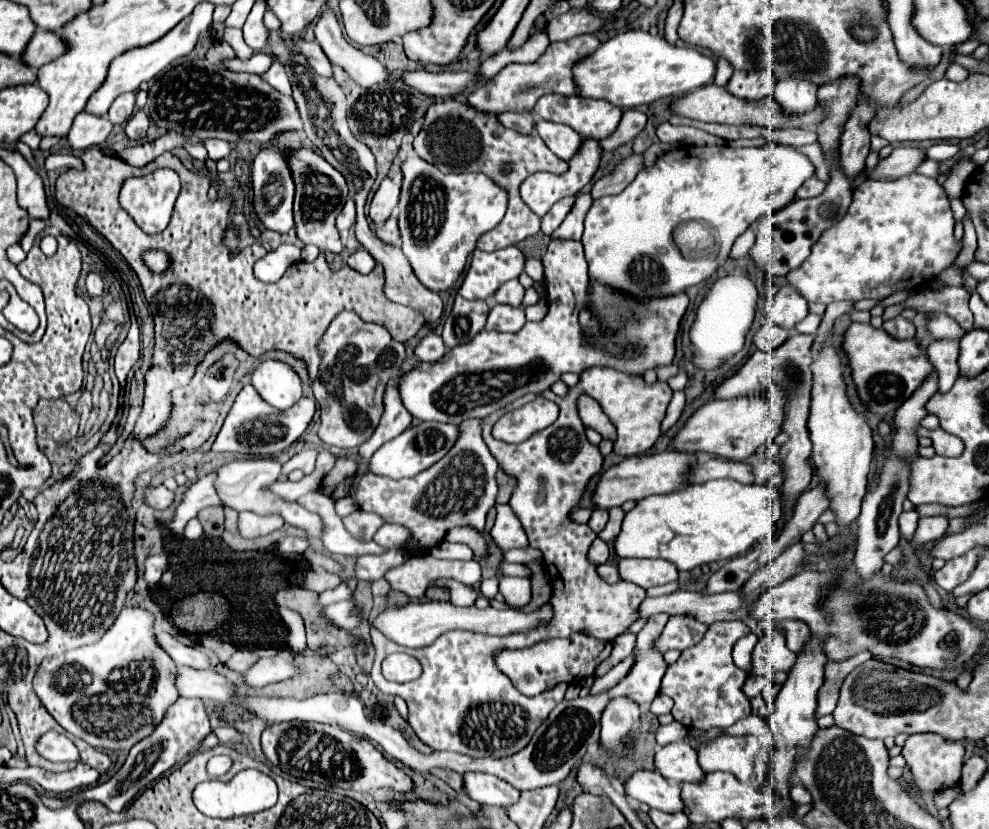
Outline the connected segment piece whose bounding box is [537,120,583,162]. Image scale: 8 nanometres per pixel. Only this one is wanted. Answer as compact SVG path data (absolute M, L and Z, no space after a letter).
M537 120L537 132L543 138L543 142L551 148L551 152L555 156L559 156L561 160L569 162L571 156L575 156L575 152L579 152L581 148L581 138L565 124L555 124L555 122L545 122L545 120Z

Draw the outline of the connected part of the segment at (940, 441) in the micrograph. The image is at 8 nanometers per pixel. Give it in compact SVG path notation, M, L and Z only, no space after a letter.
M919 427L917 430L918 437L929 437L933 440L933 448L939 456L959 456L963 452L963 442L957 438L957 436L951 436L949 432L945 430L930 431L923 427Z

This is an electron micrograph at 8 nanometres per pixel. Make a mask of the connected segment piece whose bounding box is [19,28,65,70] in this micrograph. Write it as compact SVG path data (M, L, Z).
M37 28L35 36L29 40L29 44L23 50L23 54L19 56L19 60L23 64L27 64L29 68L37 70L43 64L47 64L47 62L55 60L57 56L61 56L63 52L65 52L65 44L57 34L47 32L43 28Z

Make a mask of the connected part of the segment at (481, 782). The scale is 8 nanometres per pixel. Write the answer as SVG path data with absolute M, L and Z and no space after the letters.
M465 772L463 774L463 788L467 796L479 804L489 804L489 806L505 806L509 808L517 798L519 790L513 788L511 784L491 776L491 774L481 774L481 772Z

